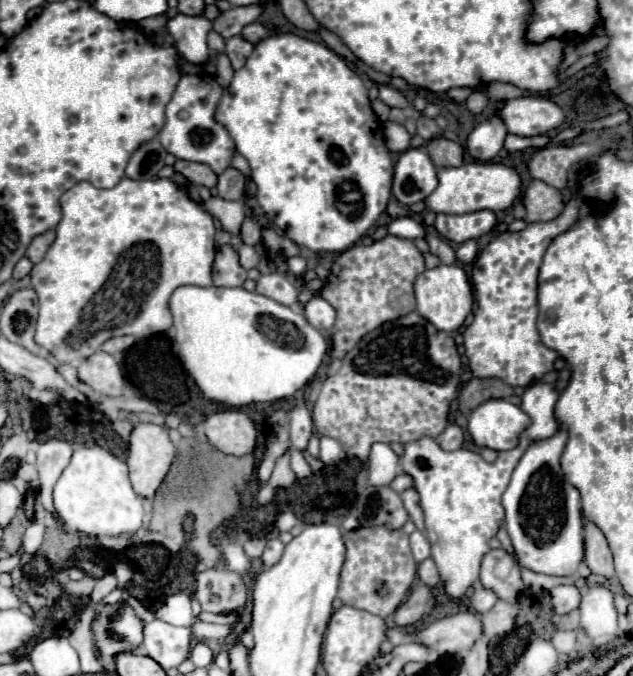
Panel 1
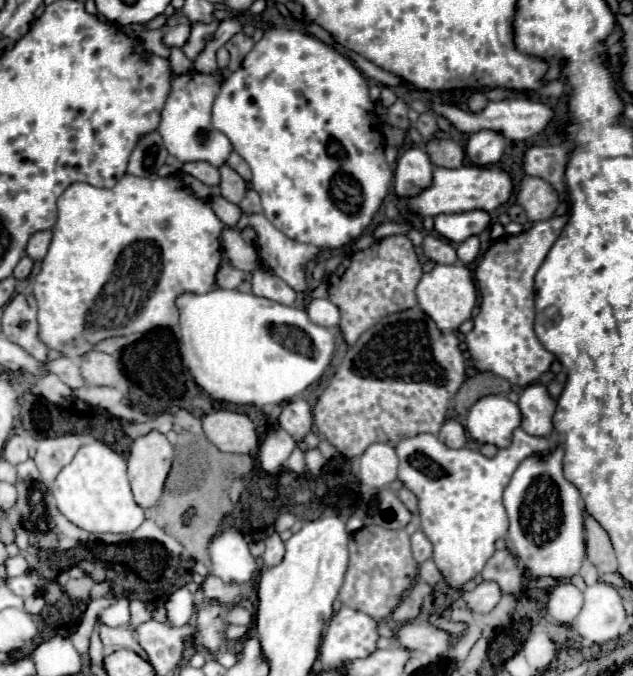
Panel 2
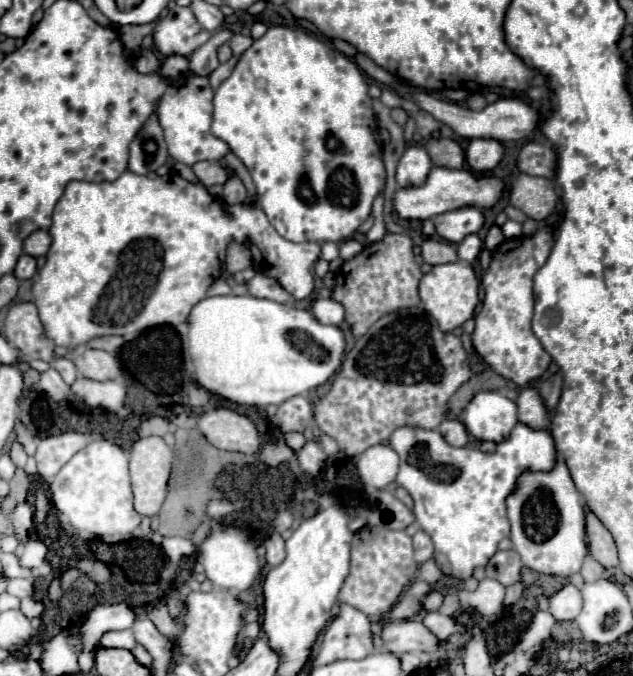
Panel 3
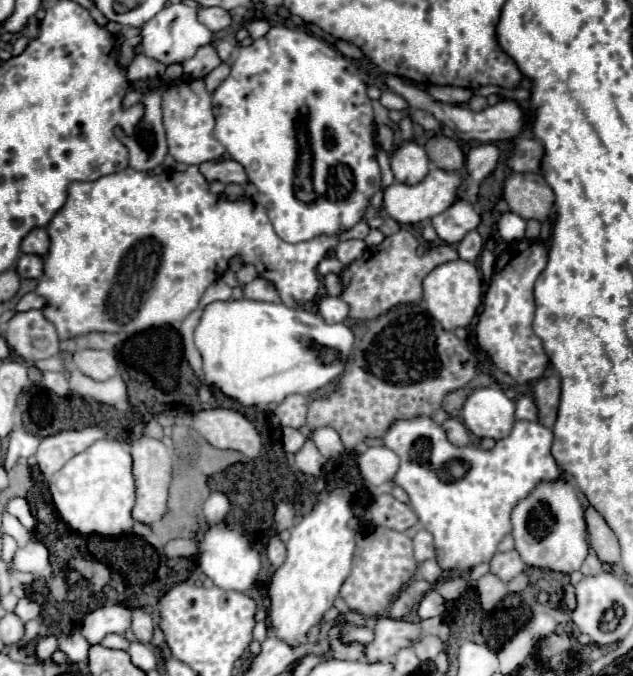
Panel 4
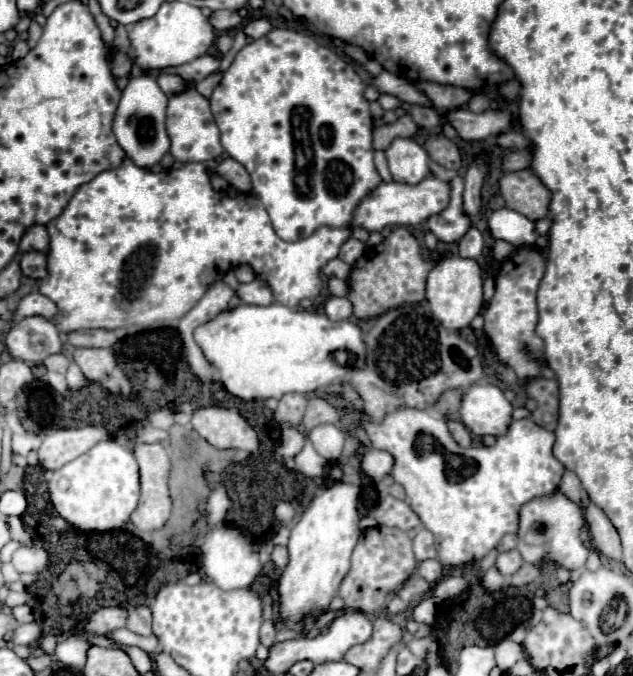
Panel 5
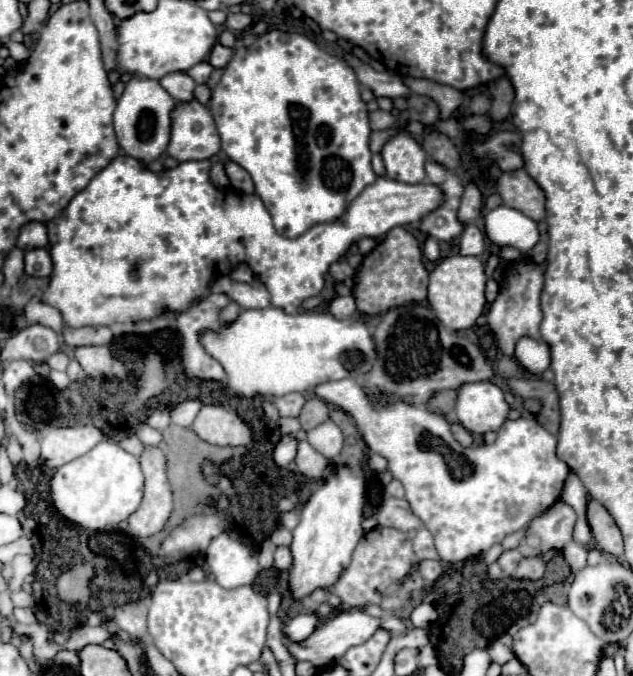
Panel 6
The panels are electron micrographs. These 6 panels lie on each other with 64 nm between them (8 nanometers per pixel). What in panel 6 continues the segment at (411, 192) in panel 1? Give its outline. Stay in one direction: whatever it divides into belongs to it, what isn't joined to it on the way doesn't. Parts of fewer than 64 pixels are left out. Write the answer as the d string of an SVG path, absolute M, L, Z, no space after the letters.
M406 132L392 136L382 148L382 160L386 166L386 176L390 180L406 182L406 184L420 184L426 178L424 162L426 152L422 146Z

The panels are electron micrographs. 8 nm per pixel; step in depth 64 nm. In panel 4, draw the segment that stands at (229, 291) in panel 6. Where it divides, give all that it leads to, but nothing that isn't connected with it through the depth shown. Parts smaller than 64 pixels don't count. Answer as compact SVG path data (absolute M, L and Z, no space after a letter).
M256 278L250 284L246 284L244 286L244 298L258 300L258 302L278 302L280 300L276 288L264 278Z

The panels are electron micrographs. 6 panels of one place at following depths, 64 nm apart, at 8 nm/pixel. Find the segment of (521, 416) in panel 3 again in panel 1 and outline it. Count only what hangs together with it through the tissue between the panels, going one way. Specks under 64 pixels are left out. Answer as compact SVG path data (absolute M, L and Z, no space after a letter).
M534 382L526 388L522 396L522 410L532 420L532 424L526 428L526 436L530 436L532 440L546 440L558 432L558 424L554 418L556 400L558 392L552 384Z

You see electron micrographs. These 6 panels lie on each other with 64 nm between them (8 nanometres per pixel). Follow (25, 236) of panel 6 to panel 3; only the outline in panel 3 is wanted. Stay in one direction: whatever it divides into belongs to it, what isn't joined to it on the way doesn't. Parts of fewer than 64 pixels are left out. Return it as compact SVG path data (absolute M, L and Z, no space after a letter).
M36 230L24 240L24 252L30 256L36 256L36 258L44 256L50 248L50 242L52 242L52 238L46 230Z

